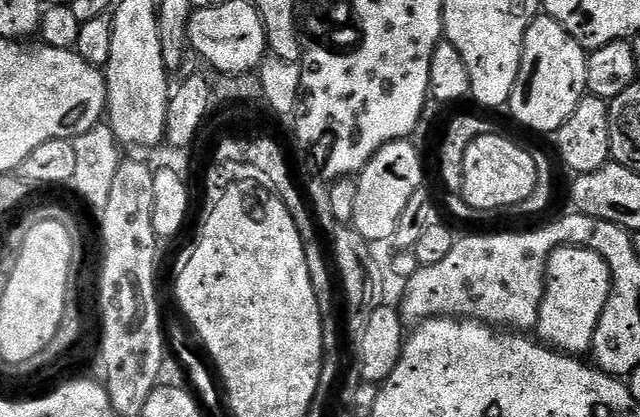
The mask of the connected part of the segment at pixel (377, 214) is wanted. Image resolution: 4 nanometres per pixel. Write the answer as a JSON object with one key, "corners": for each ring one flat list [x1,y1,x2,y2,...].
{"corners":[[399,139,382,145,374,157,361,169,356,179,357,196,354,200,354,213,350,227,369,244,384,243,393,238,398,229,398,217,406,210,410,197,425,186,424,163,416,152,416,147,408,139]]}

